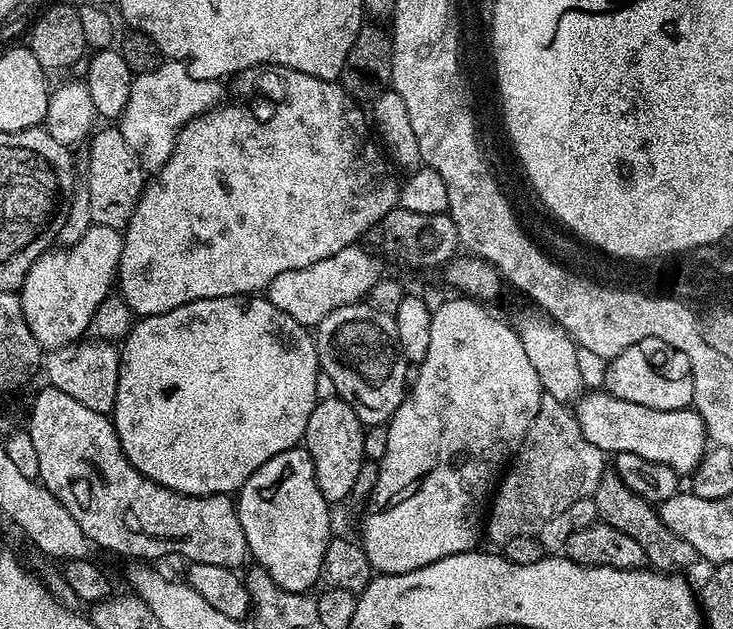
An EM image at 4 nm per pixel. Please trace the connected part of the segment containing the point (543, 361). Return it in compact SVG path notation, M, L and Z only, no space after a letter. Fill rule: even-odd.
M539 310L531 311L522 313L517 320L514 320L514 327L522 346L526 349L526 355L538 373L541 389L555 400L575 401L585 387L584 372L580 369L581 353L578 351L578 345L571 334L551 316Z

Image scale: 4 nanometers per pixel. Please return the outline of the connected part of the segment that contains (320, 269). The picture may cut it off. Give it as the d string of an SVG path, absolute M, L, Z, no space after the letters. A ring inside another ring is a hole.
M360 247L343 248L338 254L330 254L330 258L322 258L322 262L314 262L314 266L302 266L302 270L286 270L286 274L278 274L266 289L266 299L278 306L282 314L290 314L294 322L305 326L320 324L322 318L338 306L363 301L385 275L386 264L375 251Z

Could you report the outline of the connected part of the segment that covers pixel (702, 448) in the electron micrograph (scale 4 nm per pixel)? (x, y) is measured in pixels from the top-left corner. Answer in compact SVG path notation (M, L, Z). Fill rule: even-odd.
M603 390L587 392L575 401L574 415L582 434L586 434L586 439L594 442L598 450L605 454L638 454L638 458L670 466L677 474L692 474L699 468L710 441L704 419L691 407L654 410L650 406L638 406L638 402L614 398Z

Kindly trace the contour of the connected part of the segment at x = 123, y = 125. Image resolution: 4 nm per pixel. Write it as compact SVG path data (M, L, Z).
M165 59L149 72L139 73L130 86L130 98L126 110L118 121L126 146L134 150L145 173L155 174L170 158L178 134L194 118L209 112L225 99L225 85L219 80L199 80L188 71L183 60Z

